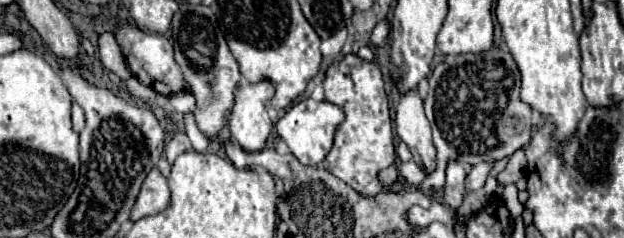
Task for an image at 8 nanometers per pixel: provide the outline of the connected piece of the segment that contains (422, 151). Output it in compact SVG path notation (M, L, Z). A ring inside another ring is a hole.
M411 91L411 95L399 95L397 117L397 135L413 153L413 161L427 173L433 173L437 165L437 151L423 111L423 101L417 91Z

